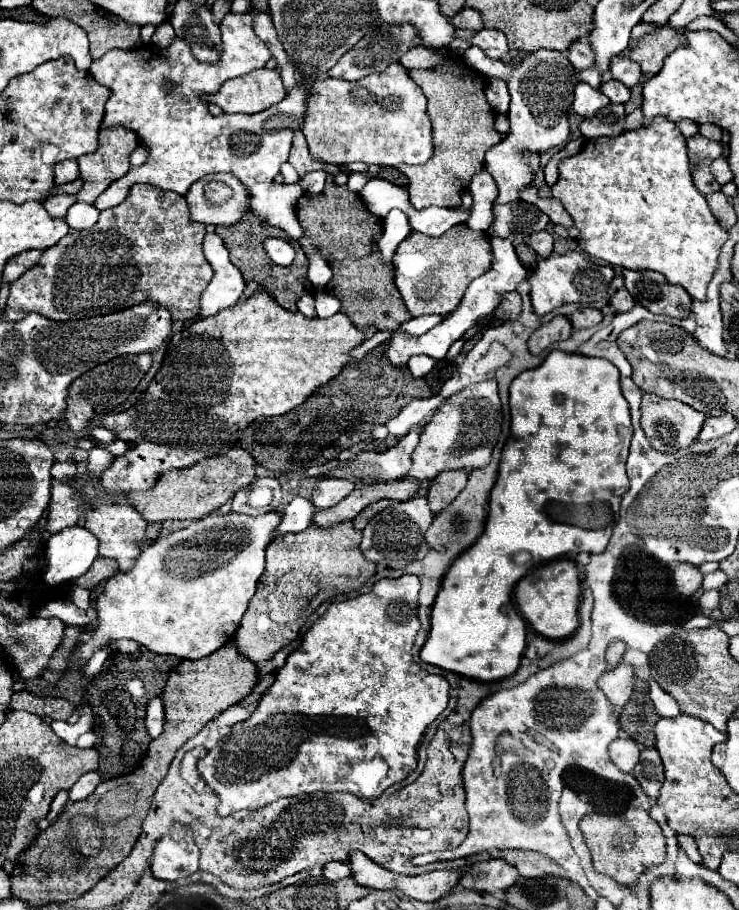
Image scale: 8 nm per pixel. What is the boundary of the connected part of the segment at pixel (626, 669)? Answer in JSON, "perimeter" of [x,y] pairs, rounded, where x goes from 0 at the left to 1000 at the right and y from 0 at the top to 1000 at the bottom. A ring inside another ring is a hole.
{"perimeter":[[[838,729],[832,737],[821,737],[813,742],[808,755],[827,770],[832,786],[838,786],[857,762],[857,735],[848,729]]]}

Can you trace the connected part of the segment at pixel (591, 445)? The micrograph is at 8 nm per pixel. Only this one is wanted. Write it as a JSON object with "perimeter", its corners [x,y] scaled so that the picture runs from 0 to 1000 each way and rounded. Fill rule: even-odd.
{"perimeter":[[[746,386],[737,397],[724,403],[724,405],[713,405],[708,408],[694,421],[691,421],[691,482],[694,485],[686,485],[683,491],[681,491],[681,498],[678,498],[678,509],[675,509],[675,520],[673,520],[673,529],[670,529],[670,535],[664,540],[664,568],[659,568],[659,577],[656,577],[656,584],[654,588],[643,595],[643,599],[637,603],[632,603],[629,608],[624,608],[616,619],[608,623],[602,636],[599,636],[599,645],[589,658],[589,665],[586,665],[586,689],[581,693],[581,700],[575,704],[575,709],[570,711],[570,726],[575,729],[583,729],[583,731],[591,731],[597,735],[605,735],[605,737],[613,737],[613,740],[621,740],[621,742],[629,742],[629,744],[637,744],[637,746],[645,746],[645,748],[673,748],[673,746],[683,746],[689,742],[694,742],[702,733],[702,726],[705,726],[705,720],[708,720],[708,713],[710,713],[710,687],[683,687],[683,671],[678,669],[683,663],[691,660],[691,654],[694,654],[694,645],[700,643],[700,638],[710,632],[713,623],[700,623],[697,616],[694,616],[694,610],[702,608],[702,605],[716,605],[719,612],[721,612],[721,619],[732,619],[732,616],[746,616],[756,610],[765,610],[765,608],[813,608],[819,605],[821,597],[824,597],[824,588],[827,588],[827,579],[816,579],[816,584],[792,584],[786,581],[781,575],[770,575],[765,573],[765,566],[767,562],[773,559],[773,555],[792,555],[797,551],[802,551],[802,544],[811,542],[811,540],[821,540],[827,542],[829,537],[838,537],[838,535],[851,535],[851,526],[848,526],[848,520],[846,520],[846,504],[851,500],[851,485],[854,485],[854,478],[857,478],[857,469],[854,469],[854,458],[851,458],[851,445],[848,445],[848,438],[840,434],[840,421],[838,421],[838,408],[829,399],[819,397],[819,395],[811,395],[811,392],[792,392],[792,390],[781,390],[781,388],[765,388],[765,386]],[[838,469],[846,469],[851,471],[846,478],[838,476]]]}

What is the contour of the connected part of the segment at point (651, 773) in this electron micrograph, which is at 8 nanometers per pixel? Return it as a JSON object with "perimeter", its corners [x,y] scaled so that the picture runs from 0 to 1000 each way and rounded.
{"perimeter":[[[876,821],[867,825],[867,834],[859,841],[857,852],[878,876],[892,876],[892,867],[897,863],[897,841],[886,821]]]}

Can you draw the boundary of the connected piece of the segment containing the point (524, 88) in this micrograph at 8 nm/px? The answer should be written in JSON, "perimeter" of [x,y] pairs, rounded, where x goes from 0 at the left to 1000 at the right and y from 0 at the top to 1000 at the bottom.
{"perimeter":[[[637,49],[627,58],[627,67],[656,85],[678,85],[689,93],[691,115],[689,115],[689,133],[691,146],[678,153],[675,159],[664,162],[656,170],[656,184],[667,192],[675,216],[670,223],[694,223],[702,221],[702,210],[721,199],[721,186],[716,184],[710,168],[735,168],[746,162],[754,162],[770,151],[767,126],[775,113],[775,98],[783,91],[778,74],[770,69],[767,58],[729,54],[710,63],[700,74],[689,74],[681,67],[659,63],[648,52]]]}

